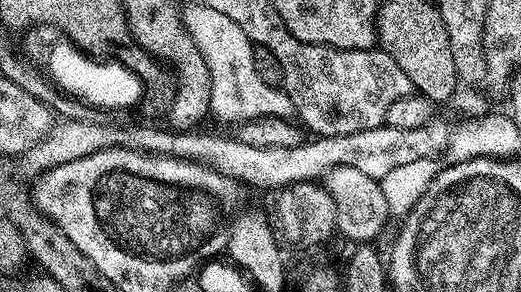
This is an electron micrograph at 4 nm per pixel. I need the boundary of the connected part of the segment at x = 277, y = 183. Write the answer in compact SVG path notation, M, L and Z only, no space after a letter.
M61 119L53 123L52 128L41 140L22 153L22 160L32 171L31 175L38 177L54 166L86 158L107 148L128 148L132 152L144 152L149 156L172 156L176 160L192 160L195 164L213 168L227 180L239 182L241 185L249 184L250 187L261 190L281 188L303 180L315 181L327 173L329 168L336 168L339 164L349 164L354 170L362 170L362 174L380 180L392 169L394 163L392 157L394 133L387 126L362 130L358 134L349 136L322 136L313 139L313 144L303 142L288 149L250 146L239 138L232 137L231 140L228 136L211 136L208 132L202 132L203 130L186 132L172 130L172 144L168 144L168 148L152 148L152 144L136 144L136 132L144 132L148 126L147 123L136 122L126 128L115 128L112 122L106 122L103 128L98 128L77 124L74 120Z

